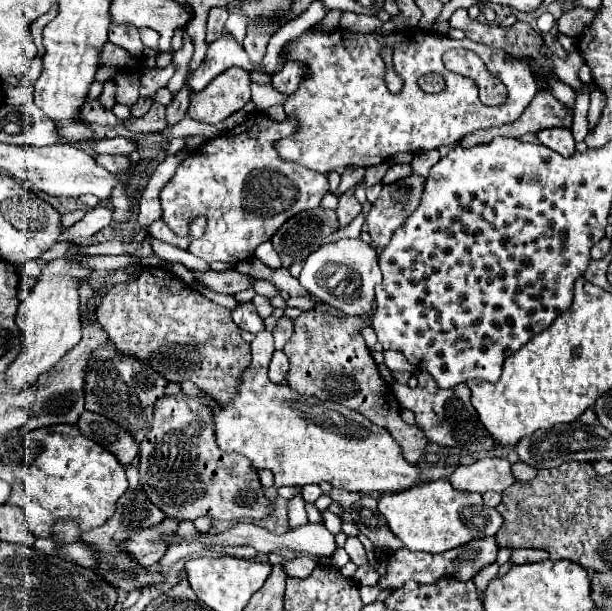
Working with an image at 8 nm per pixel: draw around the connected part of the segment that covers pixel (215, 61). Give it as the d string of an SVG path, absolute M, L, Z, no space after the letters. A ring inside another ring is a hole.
M227 33L209 45L201 67L191 75L187 75L187 85L193 93L199 93L209 85L211 79L215 79L219 73L223 73L233 65L253 71L253 65L247 59L247 53L241 47L241 43L237 43L237 39L231 33Z

